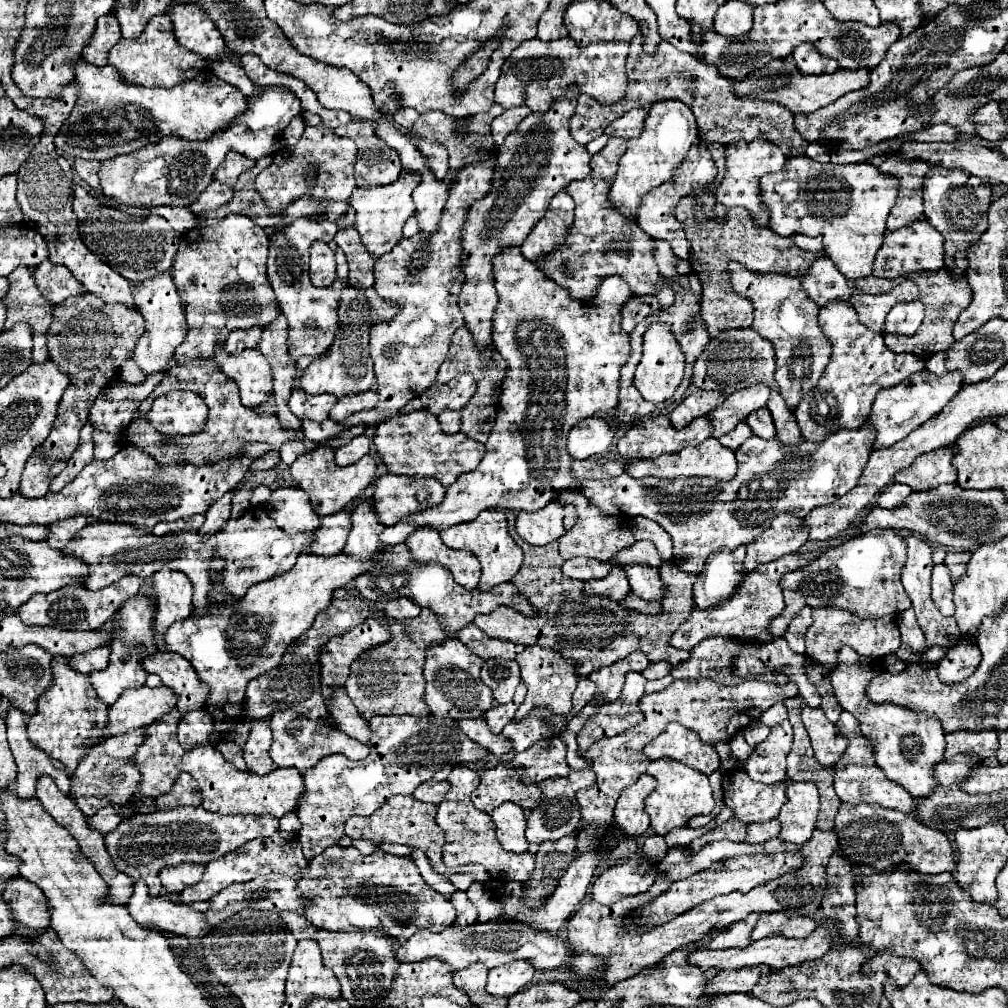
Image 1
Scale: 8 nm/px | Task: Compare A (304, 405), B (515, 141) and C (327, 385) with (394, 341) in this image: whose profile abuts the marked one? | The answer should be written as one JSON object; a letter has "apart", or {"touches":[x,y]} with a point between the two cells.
{"A":{"touches":[315,420]},"B":{"touches":[461,243]},"C":{"touches":[371,358]}}

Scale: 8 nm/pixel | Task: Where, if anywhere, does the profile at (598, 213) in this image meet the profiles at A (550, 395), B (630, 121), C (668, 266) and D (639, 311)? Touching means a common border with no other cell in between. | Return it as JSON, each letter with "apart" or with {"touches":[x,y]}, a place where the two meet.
{"A":{"touches":[594,289]},"B":{"touches":[618,136]},"C":{"touches":[654,258]},"D":{"touches":[643,295]}}

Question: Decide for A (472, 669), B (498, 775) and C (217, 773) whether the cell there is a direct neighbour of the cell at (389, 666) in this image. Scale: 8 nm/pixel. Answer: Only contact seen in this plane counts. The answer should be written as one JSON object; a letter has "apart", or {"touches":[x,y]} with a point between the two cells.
{"A":{"touches":[425,681]},"B":"apart","C":"apart"}

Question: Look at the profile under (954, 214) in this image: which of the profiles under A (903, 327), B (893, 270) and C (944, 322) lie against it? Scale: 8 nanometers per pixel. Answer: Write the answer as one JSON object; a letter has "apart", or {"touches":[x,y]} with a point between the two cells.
{"A":"apart","B":{"touches":[942,236]},"C":{"touches":[951,274]}}

